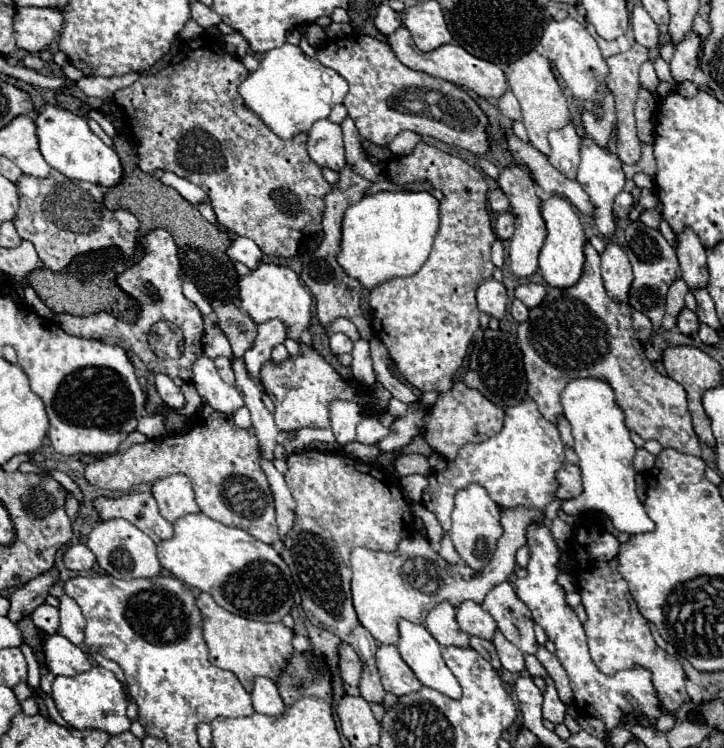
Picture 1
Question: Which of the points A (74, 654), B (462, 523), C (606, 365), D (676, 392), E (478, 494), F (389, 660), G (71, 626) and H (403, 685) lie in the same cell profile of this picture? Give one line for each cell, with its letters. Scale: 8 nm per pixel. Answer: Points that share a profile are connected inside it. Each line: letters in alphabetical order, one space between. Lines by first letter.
A
B E
C D
F H
G

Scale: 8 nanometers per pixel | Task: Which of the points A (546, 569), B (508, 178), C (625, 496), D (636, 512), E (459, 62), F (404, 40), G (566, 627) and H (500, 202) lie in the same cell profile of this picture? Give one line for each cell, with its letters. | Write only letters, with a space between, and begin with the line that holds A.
A G
B
C D
E F
H

